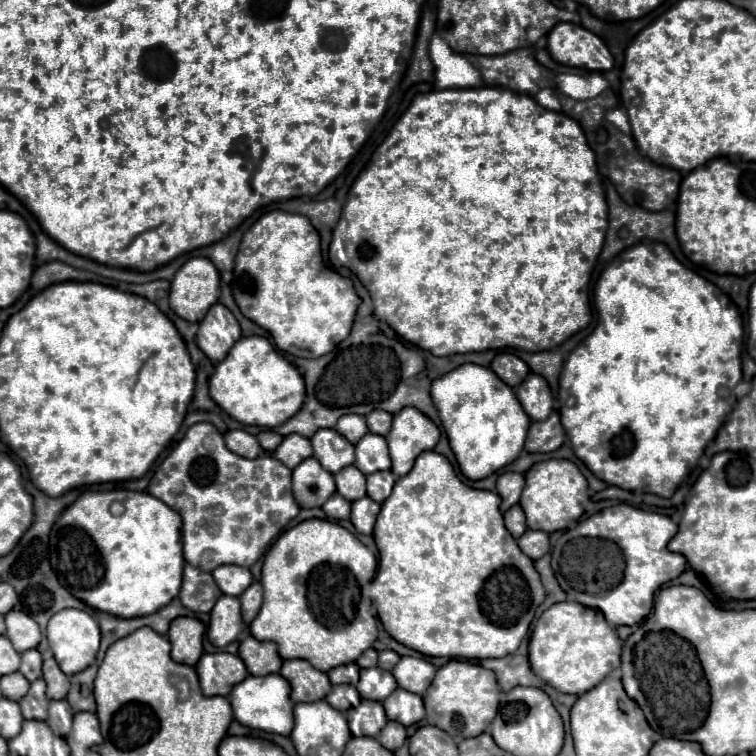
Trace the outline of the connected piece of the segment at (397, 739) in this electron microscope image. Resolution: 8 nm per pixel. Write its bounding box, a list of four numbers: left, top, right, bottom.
[376,721,408,751]

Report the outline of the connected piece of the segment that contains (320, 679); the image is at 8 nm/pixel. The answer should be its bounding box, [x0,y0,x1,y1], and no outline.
[280,659,332,701]

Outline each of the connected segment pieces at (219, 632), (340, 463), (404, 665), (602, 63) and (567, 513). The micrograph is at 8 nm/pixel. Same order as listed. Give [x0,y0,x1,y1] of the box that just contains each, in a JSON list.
[[208,595,246,647],[310,429,354,473],[392,657,436,695],[548,23,614,73],[520,459,588,533]]

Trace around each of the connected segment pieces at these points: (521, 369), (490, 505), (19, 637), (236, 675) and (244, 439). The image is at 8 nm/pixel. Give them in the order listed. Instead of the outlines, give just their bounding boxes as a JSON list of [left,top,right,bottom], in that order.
[[490,353,530,387],[355,451,544,659],[6,609,42,653],[196,653,248,695],[224,429,262,459]]

